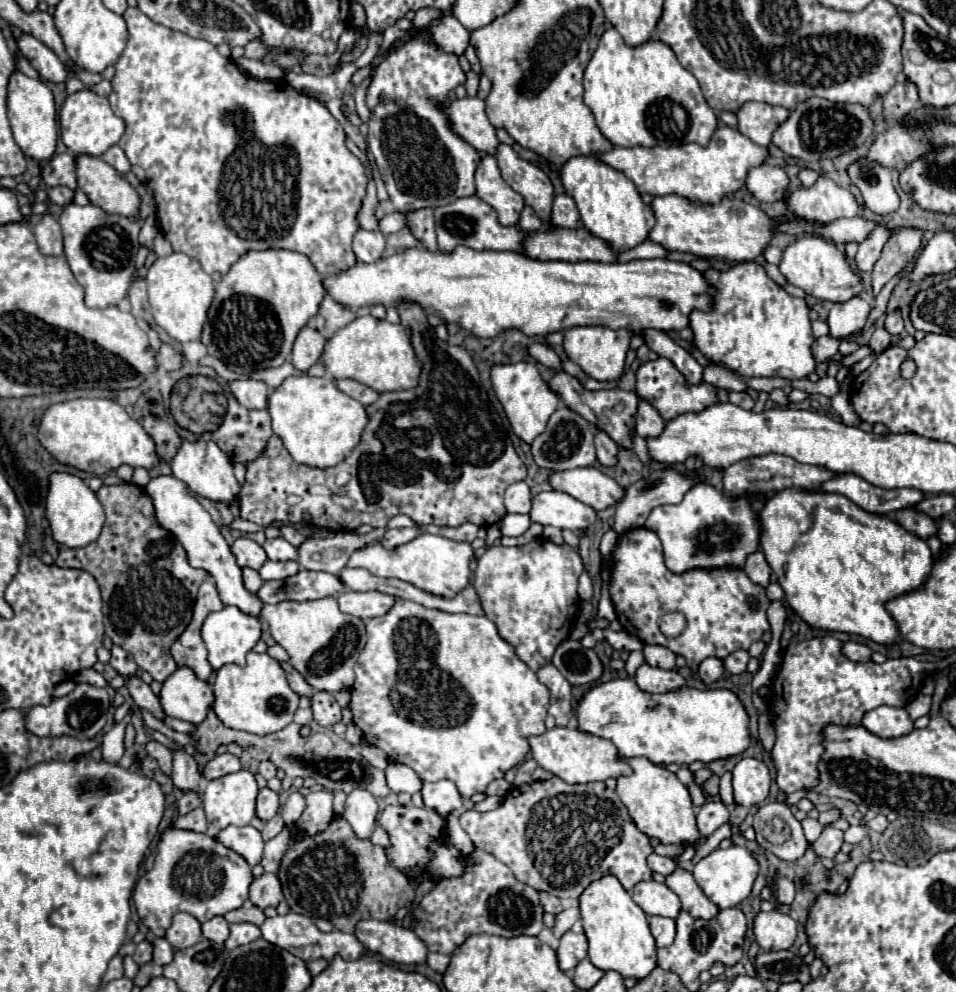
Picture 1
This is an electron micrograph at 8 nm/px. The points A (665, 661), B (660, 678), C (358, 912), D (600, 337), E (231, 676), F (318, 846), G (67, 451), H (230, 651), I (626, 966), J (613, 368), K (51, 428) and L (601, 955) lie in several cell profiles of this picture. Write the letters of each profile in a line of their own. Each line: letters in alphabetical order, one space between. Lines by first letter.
A
B
C F
D J
E
G K
H
I L

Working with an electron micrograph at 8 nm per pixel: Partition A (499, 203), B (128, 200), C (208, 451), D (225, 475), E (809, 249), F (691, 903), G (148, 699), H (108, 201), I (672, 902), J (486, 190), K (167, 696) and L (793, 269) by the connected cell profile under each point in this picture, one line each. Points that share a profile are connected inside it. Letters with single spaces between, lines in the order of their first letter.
A J
B H
C D
E L
F
G
I
K

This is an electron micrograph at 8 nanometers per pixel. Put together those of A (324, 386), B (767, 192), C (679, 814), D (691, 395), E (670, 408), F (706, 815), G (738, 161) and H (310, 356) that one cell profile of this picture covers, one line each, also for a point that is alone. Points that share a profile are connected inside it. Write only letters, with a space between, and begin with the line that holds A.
A
B
C
D E
F
G
H

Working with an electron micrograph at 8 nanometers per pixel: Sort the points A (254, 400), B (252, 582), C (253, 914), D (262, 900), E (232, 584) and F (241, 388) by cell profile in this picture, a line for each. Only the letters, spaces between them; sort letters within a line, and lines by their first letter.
A F
B
C
D
E

